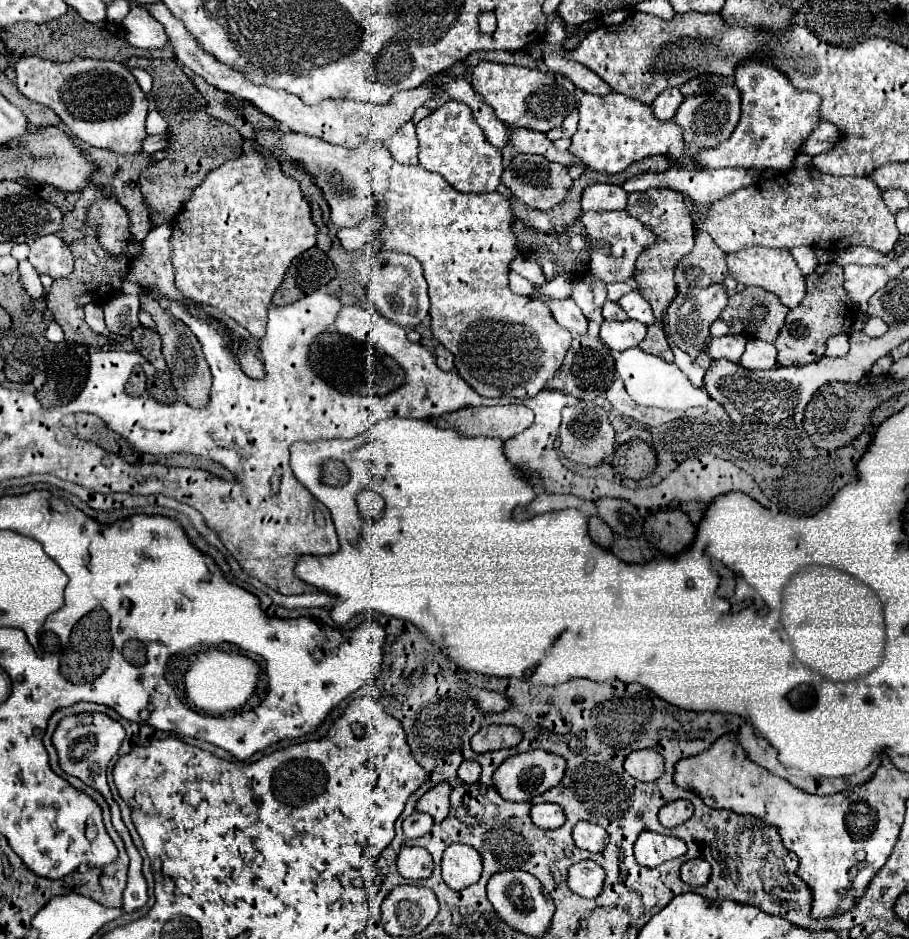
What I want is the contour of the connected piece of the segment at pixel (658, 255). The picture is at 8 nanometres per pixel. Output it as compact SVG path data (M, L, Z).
M650 188L646 192L632 192L628 196L626 210L628 210L630 216L634 216L646 228L650 228L656 236L656 244L646 248L638 256L636 270L634 270L634 280L640 286L640 294L648 300L654 316L656 316L654 324L648 326L646 338L638 346L648 354L654 354L654 356L658 356L666 362L672 362L674 356L672 356L672 350L670 350L670 346L666 342L666 336L664 336L664 310L672 304L672 300L678 294L676 282L674 282L674 270L678 266L678 260L692 250L694 224L692 224L692 218L688 216L688 210L684 208L682 194L674 192L674 190L668 190L668 188Z

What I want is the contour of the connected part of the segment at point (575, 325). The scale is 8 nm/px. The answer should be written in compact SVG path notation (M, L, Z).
M566 298L566 300L550 300L548 302L554 318L566 328L572 332L572 336L578 336L578 334L586 334L586 328L588 328L588 322L582 314L582 310L576 306L576 302L572 298Z

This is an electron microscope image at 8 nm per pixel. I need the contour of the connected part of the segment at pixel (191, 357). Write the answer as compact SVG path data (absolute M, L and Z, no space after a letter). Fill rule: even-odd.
M142 292L140 300L142 300L142 308L148 310L152 314L154 322L156 322L156 332L162 338L162 354L166 358L166 366L170 370L174 388L186 400L188 406L204 408L208 404L208 400L210 400L212 374L210 374L208 362L206 362L206 358L202 354L202 348L198 344L196 336L192 336L188 326L184 326L180 320L172 320L172 316L168 316L168 312L160 306L160 298L158 296L148 296L148 292Z

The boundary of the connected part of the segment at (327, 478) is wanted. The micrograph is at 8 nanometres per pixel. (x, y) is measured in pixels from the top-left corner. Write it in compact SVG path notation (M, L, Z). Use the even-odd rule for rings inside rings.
M327 461L323 465L322 482L331 486L343 486L348 480L348 468L339 461Z

